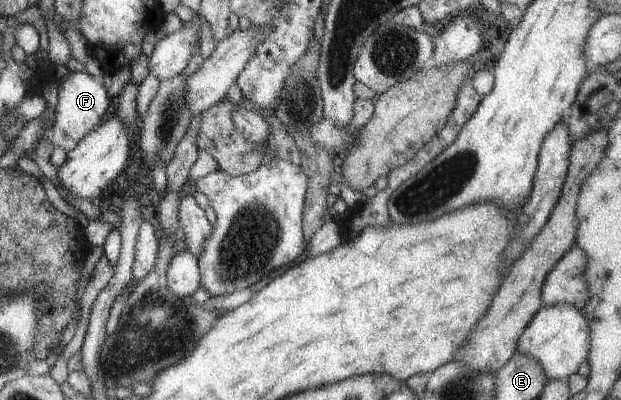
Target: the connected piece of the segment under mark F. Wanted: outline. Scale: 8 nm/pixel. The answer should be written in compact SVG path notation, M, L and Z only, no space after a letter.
M76 71L70 75L64 84L59 84L59 99L56 108L56 118L51 131L51 143L53 148L63 148L70 152L86 133L95 129L106 116L106 110L111 110L113 104L104 85L98 84L92 75L85 71Z

